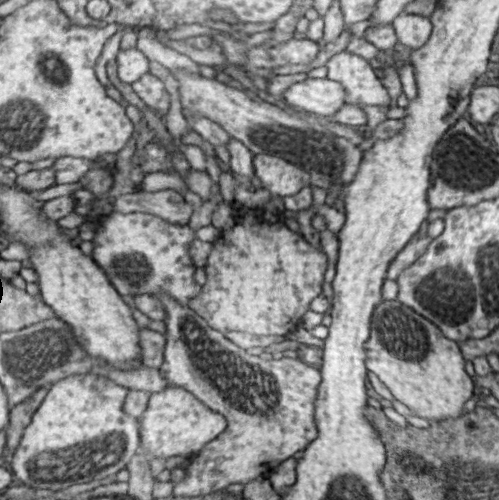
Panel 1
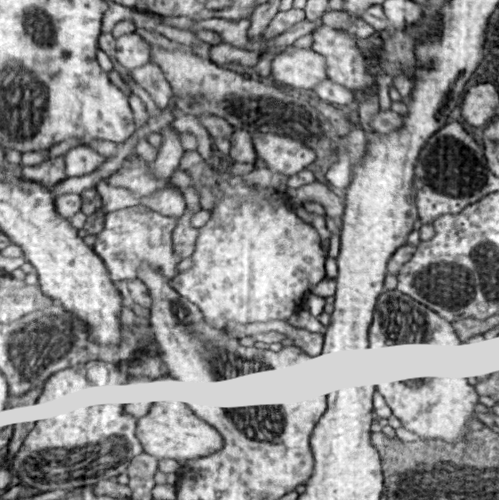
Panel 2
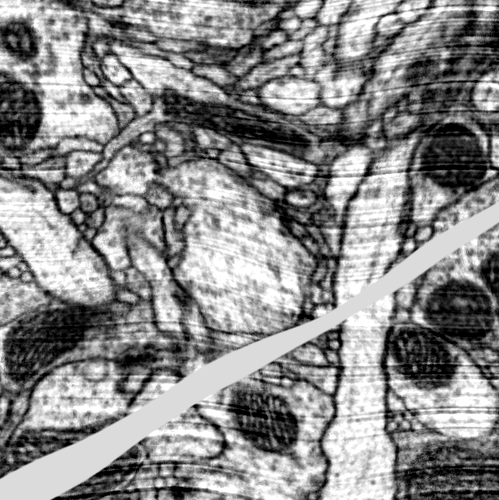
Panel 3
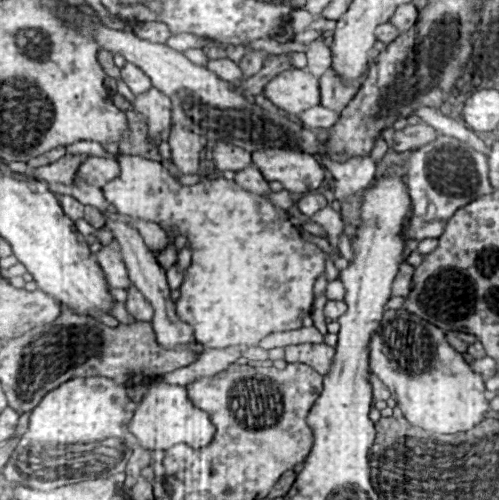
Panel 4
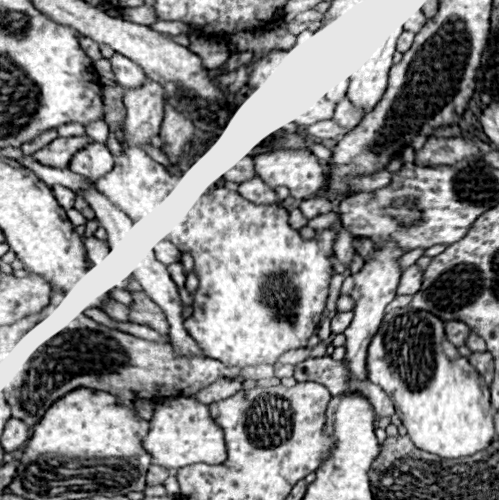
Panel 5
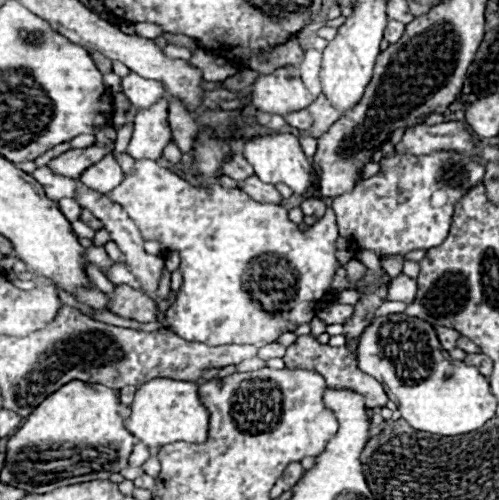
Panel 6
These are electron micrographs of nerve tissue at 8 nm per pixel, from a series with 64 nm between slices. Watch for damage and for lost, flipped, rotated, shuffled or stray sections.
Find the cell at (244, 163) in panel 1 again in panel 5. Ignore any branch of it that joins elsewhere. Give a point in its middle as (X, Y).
(253, 189)

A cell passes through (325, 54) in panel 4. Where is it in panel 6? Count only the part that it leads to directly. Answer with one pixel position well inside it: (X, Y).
(311, 64)

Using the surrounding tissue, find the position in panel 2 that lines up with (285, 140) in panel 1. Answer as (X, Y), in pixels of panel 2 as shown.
(280, 117)

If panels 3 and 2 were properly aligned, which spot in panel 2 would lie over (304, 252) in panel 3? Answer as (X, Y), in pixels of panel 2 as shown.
(308, 232)

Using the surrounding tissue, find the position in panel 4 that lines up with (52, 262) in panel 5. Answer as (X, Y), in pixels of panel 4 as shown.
(61, 274)

